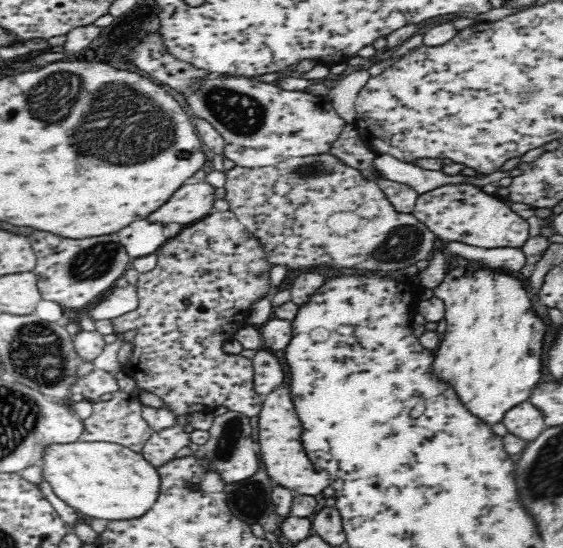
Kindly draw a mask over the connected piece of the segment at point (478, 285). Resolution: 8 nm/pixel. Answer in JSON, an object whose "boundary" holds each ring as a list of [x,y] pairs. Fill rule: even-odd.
{"boundary":[[[489,268],[469,271],[469,275],[446,273],[445,281],[435,289],[435,297],[445,301],[444,318],[447,329],[441,334],[441,345],[437,346],[434,375],[451,383],[457,397],[463,405],[487,425],[495,425],[503,419],[503,415],[515,405],[529,399],[531,389],[541,381],[541,357],[543,357],[543,339],[545,325],[535,312],[531,311],[531,299],[519,278],[509,273],[493,271]]]}

